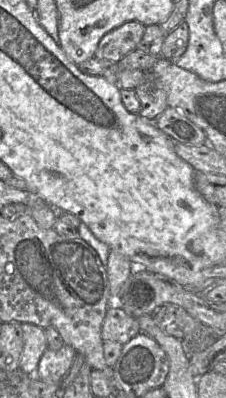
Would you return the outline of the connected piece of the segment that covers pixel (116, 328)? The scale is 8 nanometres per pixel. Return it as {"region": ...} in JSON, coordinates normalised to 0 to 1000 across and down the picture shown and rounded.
{"region":[[[482,771],[451,814],[456,854],[562,862],[624,834],[606,799],[571,791],[544,774]]]}

